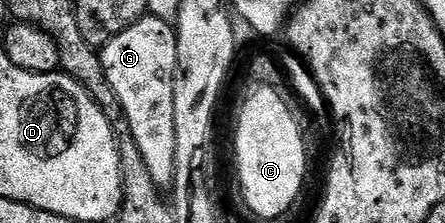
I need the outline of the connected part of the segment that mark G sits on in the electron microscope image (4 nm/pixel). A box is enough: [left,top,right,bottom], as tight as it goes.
[99,16,177,187]

